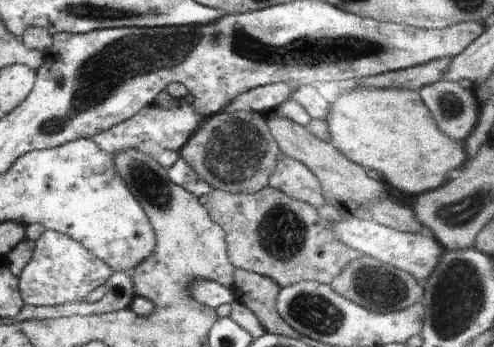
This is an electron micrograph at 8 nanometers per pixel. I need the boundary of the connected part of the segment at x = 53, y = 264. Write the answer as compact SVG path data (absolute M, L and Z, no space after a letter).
M46 230L35 241L32 257L18 276L18 287L24 304L51 308L84 301L87 294L105 284L111 274L111 268L95 258L83 243L55 230Z

